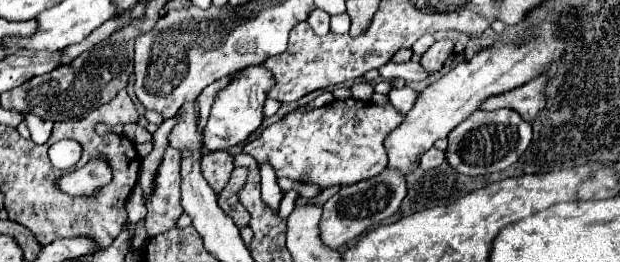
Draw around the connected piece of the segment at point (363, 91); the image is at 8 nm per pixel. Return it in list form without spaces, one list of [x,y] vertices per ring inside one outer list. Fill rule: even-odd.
[[[361,83],[361,85],[351,87],[351,95],[355,99],[361,99],[361,101],[369,101],[371,93],[373,93],[373,85],[369,85],[369,83]]]

